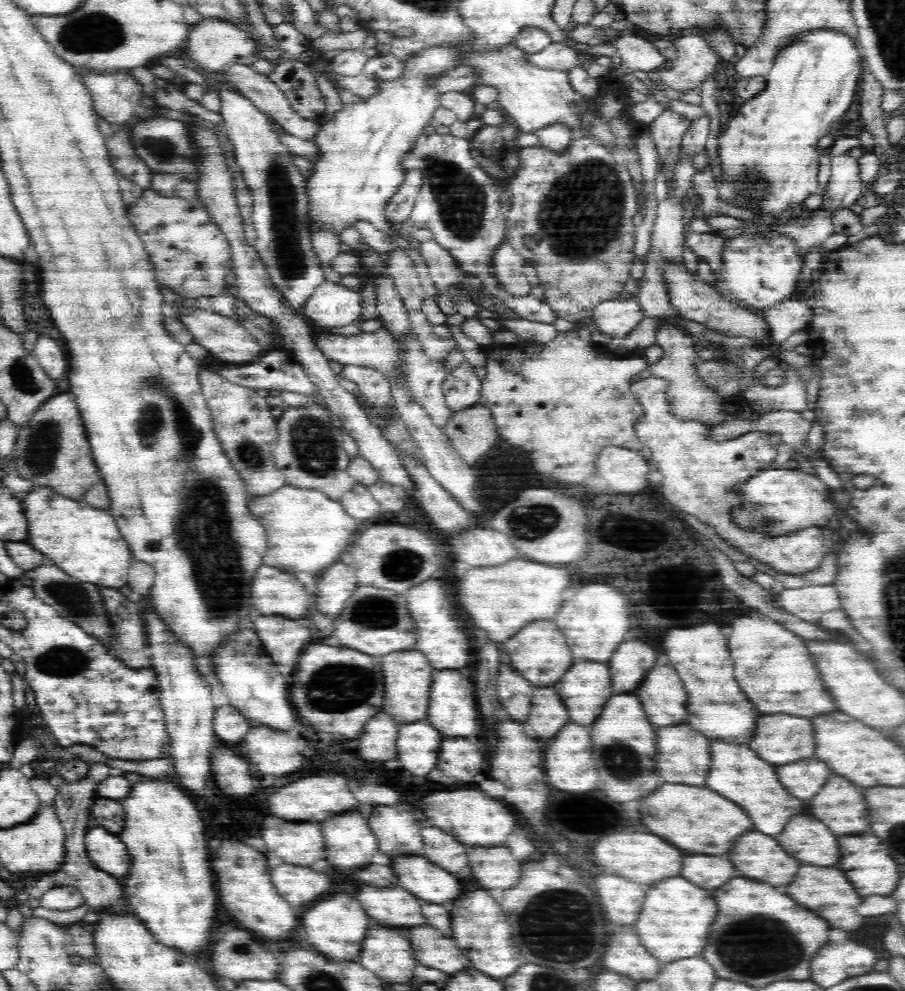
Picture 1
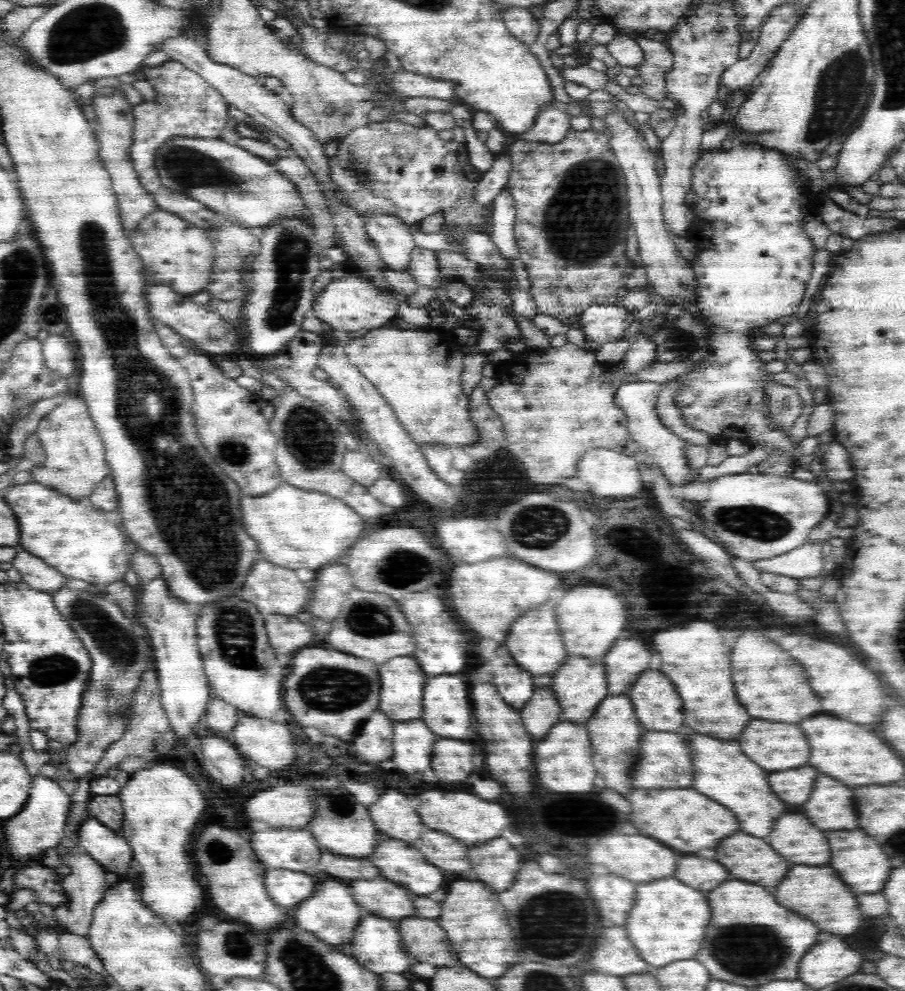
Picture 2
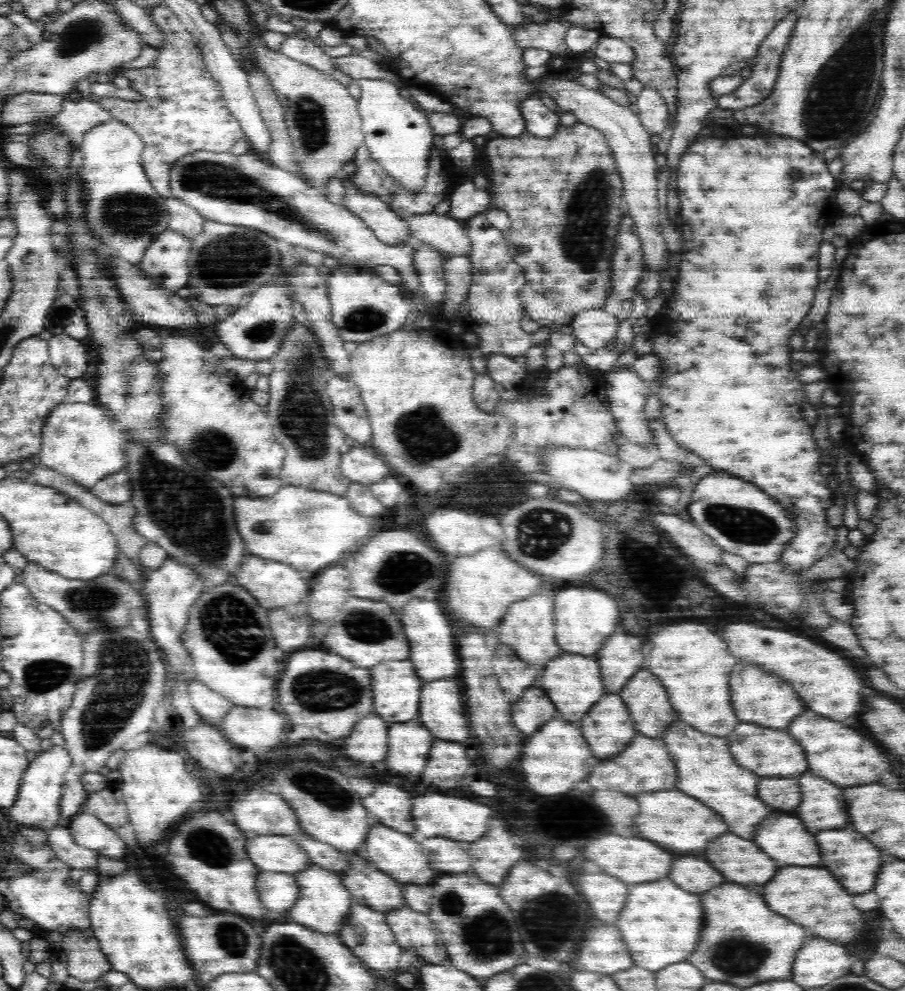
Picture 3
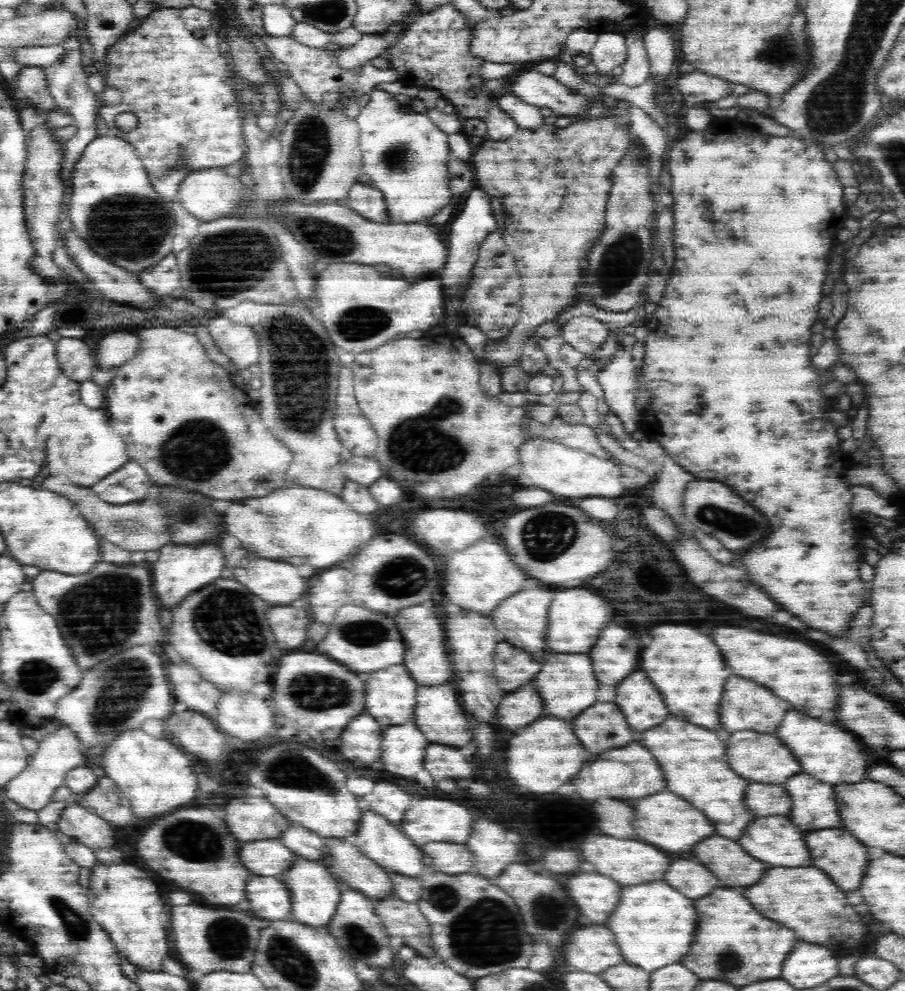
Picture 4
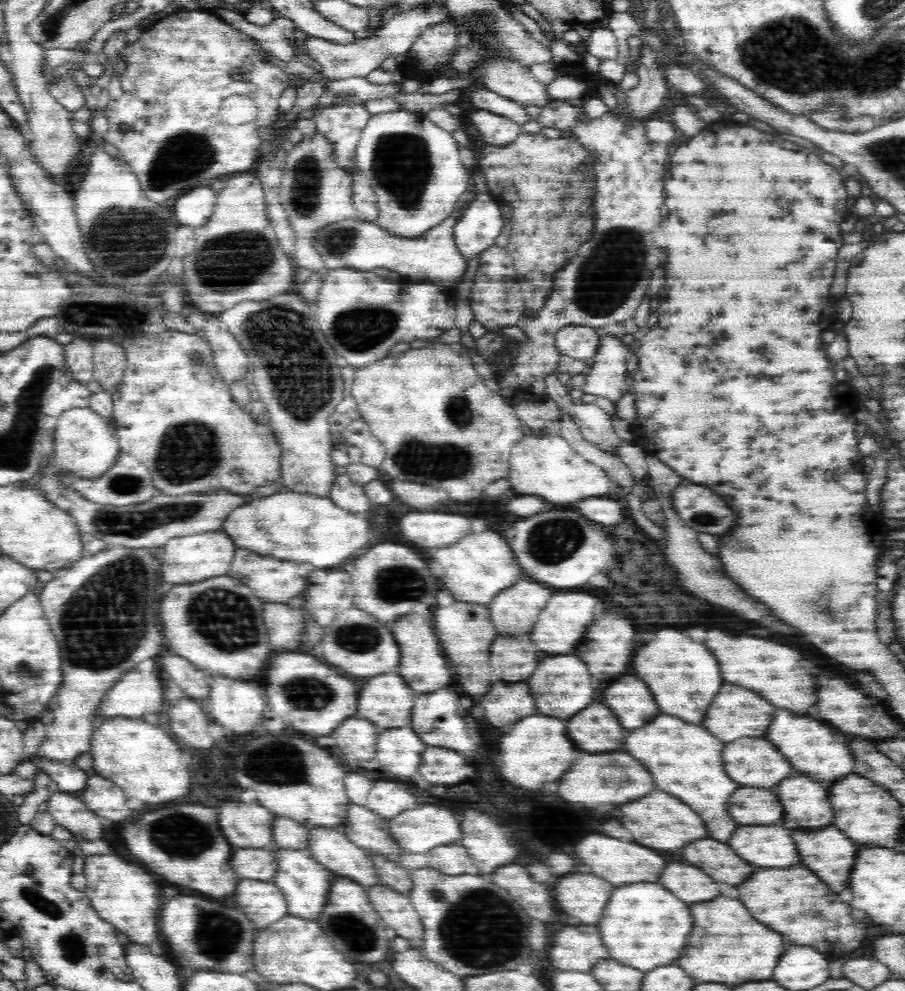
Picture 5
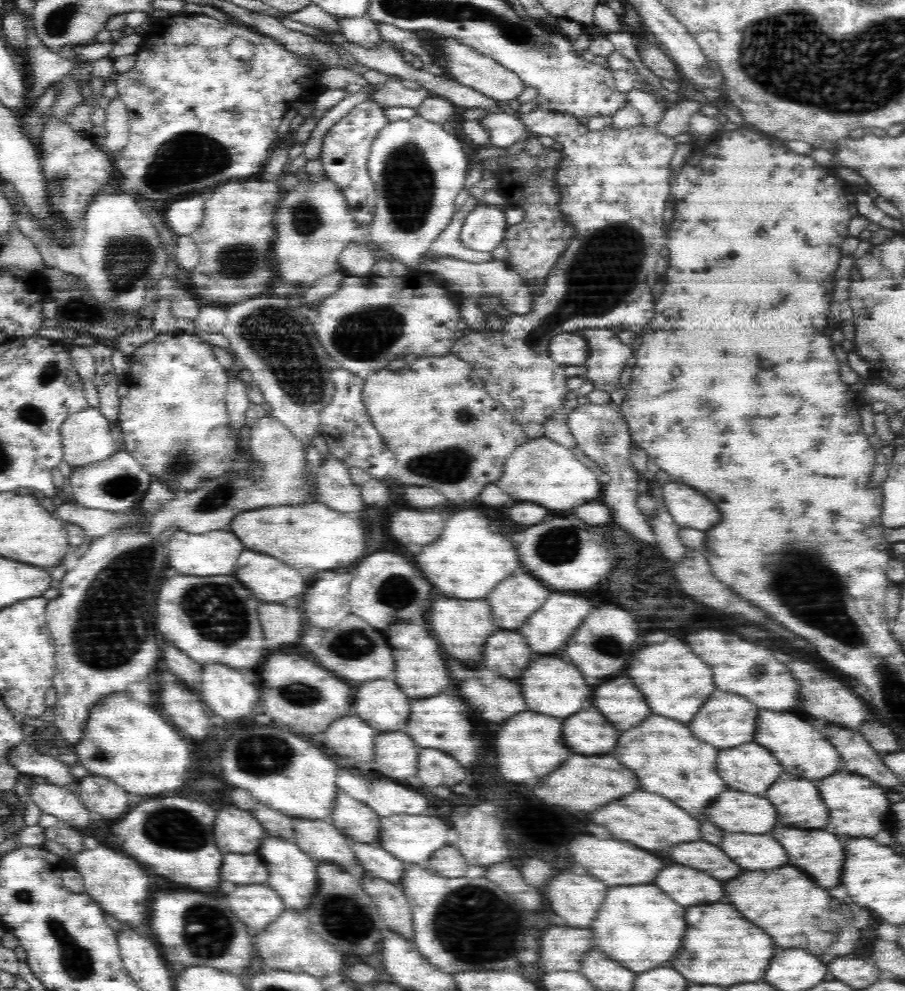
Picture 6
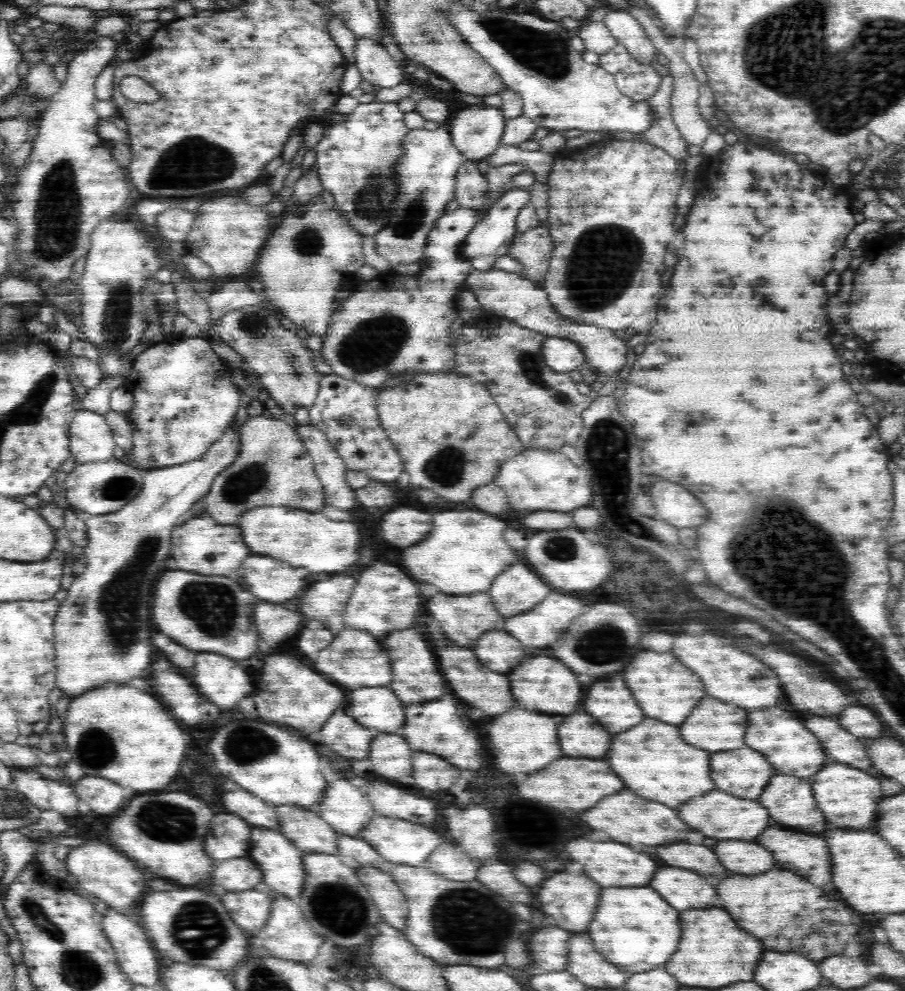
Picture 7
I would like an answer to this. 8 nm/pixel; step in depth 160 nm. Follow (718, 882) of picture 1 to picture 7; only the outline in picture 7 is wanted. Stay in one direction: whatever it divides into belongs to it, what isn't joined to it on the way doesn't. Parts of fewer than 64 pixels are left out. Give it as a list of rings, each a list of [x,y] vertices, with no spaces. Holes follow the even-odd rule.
[[[666,866],[654,874],[650,880],[650,886],[670,902],[676,910],[688,910],[688,908],[702,908],[716,902],[716,890],[710,886],[702,876],[684,870]]]

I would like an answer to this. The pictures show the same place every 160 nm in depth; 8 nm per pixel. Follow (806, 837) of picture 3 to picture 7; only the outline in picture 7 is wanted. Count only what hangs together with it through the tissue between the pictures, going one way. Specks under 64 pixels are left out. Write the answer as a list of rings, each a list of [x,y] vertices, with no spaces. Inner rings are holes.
[[[744,840],[718,842],[714,852],[722,858],[726,870],[734,874],[760,874],[774,866],[774,856],[766,848]]]

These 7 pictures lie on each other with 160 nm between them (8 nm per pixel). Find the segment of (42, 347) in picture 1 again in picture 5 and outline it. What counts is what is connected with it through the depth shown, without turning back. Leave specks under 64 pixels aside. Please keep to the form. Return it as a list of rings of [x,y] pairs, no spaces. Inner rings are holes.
[[[75,339],[65,346],[65,360],[71,376],[81,383],[93,380],[93,343]]]

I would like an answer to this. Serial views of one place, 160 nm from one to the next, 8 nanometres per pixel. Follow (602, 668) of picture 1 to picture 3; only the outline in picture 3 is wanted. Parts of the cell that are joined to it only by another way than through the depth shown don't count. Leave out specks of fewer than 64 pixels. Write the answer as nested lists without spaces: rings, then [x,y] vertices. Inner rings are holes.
[[[564,654],[554,662],[550,662],[550,666],[544,666],[544,672],[540,678],[536,678],[534,686],[542,688],[548,694],[554,706],[558,706],[562,720],[568,722],[576,722],[584,718],[584,714],[598,702],[598,698],[606,694],[602,686],[602,671],[601,666],[598,666],[598,660],[592,656],[578,656],[578,654]]]

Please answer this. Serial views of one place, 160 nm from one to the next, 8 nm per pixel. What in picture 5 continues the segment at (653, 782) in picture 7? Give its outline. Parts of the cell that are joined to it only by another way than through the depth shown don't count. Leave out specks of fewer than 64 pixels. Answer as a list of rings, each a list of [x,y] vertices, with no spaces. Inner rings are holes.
[[[662,714],[654,718],[650,726],[642,726],[642,730],[632,730],[630,736],[626,738],[624,750],[630,750],[634,758],[642,758],[642,762],[646,762],[650,770],[654,770],[654,782],[658,782],[658,790],[670,792],[682,798],[692,810],[698,810],[706,826],[710,826],[710,836],[718,838],[720,842],[726,842],[738,828],[726,812],[728,798],[740,786],[734,780],[730,780],[724,772],[722,764],[724,744],[716,736],[712,736],[710,731],[700,726]]]

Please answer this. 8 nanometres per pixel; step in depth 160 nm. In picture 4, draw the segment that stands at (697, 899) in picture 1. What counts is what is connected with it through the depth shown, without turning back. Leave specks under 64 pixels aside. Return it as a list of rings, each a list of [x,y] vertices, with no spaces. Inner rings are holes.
[[[666,882],[626,886],[622,890],[622,902],[618,902],[618,910],[614,910],[610,922],[606,922],[608,926],[614,930],[618,946],[622,946],[622,956],[651,974],[662,966],[678,962],[690,950],[696,930],[694,900],[686,898]]]

